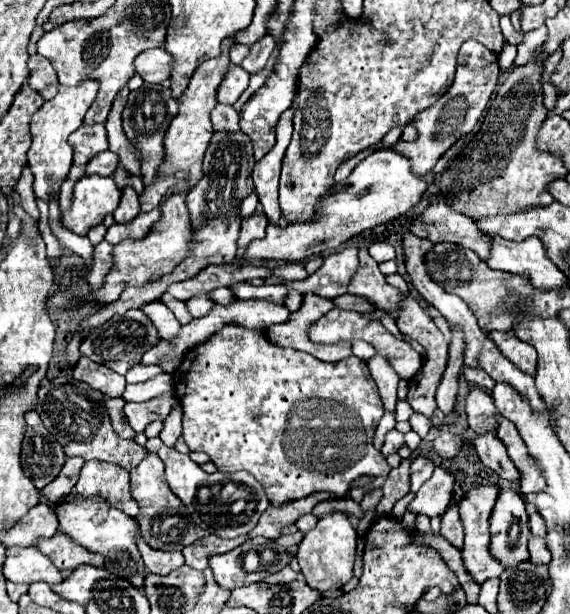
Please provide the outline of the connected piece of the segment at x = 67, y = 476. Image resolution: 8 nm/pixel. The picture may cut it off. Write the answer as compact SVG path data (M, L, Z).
M68 458L66 464L62 466L60 474L48 486L44 486L40 490L40 494L46 496L50 504L62 502L72 492L72 488L76 486L78 474L80 474L80 468L82 466L84 466L84 460L82 458Z

